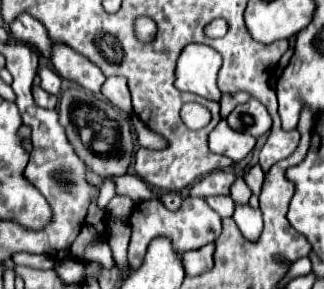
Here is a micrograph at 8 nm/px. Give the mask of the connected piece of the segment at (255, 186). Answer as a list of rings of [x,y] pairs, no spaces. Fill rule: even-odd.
[[[256,164],[251,169],[249,169],[243,176],[243,179],[252,193],[256,195],[260,194],[264,181],[264,172],[262,171],[259,164]]]

